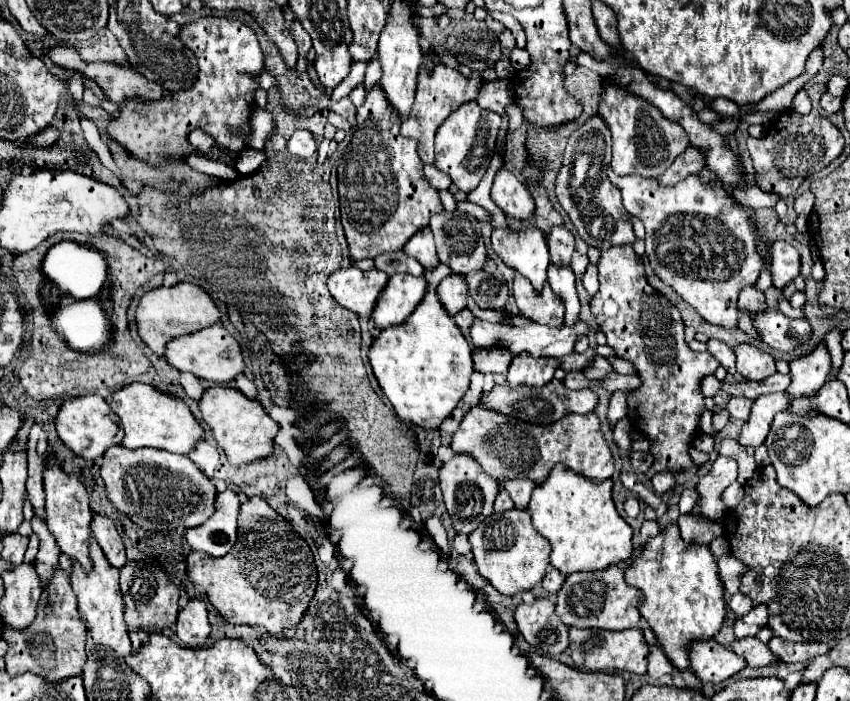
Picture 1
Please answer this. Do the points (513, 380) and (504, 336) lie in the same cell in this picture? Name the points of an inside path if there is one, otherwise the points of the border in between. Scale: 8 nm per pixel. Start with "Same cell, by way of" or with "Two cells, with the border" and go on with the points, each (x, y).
Two cells, with the border (512, 358), (516, 358), (518, 355), (521, 354), (528, 354), (535, 358), (551, 357), (560, 360)

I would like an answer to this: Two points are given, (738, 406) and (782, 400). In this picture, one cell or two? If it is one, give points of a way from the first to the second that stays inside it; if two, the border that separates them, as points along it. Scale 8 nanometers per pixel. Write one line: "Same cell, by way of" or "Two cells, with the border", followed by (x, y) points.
Two cells, with the border (745, 422), (750, 418), (751, 408), (753, 407), (753, 400)

